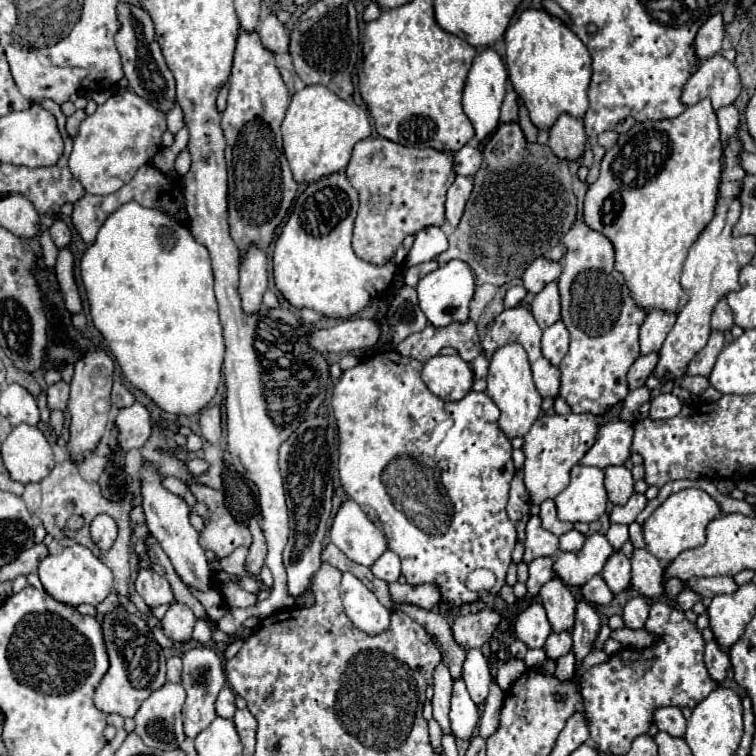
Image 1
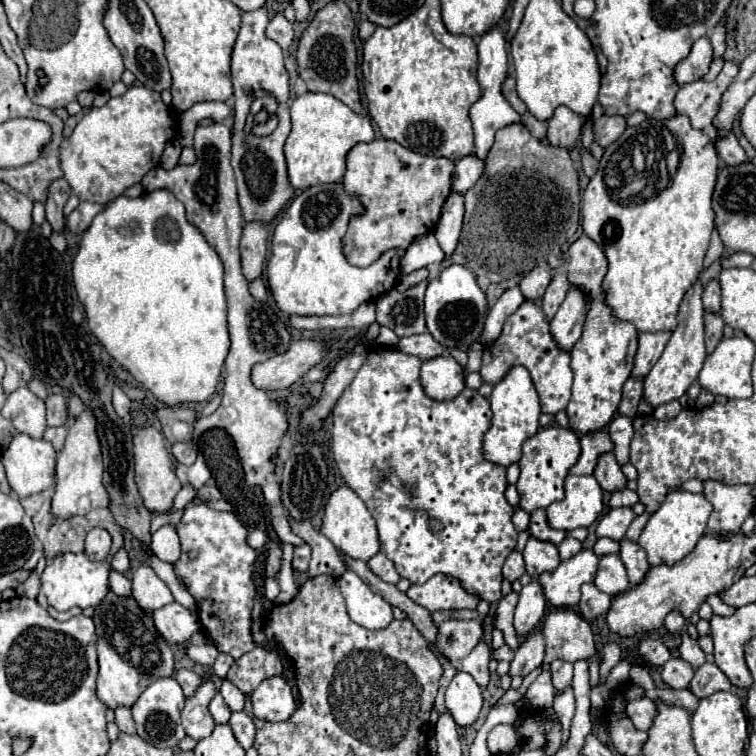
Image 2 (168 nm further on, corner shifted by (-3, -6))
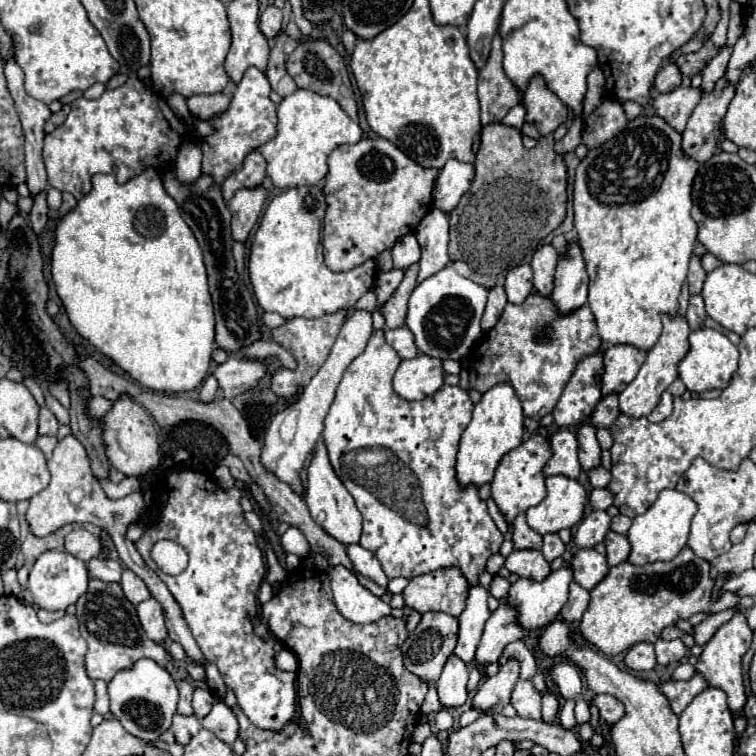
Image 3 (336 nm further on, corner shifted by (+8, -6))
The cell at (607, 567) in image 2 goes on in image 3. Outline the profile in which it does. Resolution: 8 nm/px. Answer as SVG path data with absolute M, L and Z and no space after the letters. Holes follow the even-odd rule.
M594 548L578 550L574 554L570 566L572 566L572 572L574 572L574 580L586 590L592 590L608 574L606 556L596 552Z

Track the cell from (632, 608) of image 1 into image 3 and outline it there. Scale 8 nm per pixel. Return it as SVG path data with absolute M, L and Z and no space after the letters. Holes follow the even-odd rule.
M636 644L628 650L628 654L624 656L624 664L630 670L642 672L642 670L652 670L656 666L656 654L654 654L654 646L652 644Z

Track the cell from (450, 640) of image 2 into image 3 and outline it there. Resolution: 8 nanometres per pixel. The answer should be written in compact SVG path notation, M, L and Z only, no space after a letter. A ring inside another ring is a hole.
M424 612L416 630L410 632L406 642L402 644L404 668L422 678L424 682L436 684L448 656L452 654L452 648L456 646L456 638L458 638L458 620L454 616L448 616L444 612Z

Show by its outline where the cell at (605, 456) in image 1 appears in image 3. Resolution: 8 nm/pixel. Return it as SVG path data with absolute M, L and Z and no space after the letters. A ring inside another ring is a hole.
M560 430L548 438L552 456L544 466L544 476L552 474L562 474L568 478L578 478L582 468L578 462L578 442L574 432L570 430Z

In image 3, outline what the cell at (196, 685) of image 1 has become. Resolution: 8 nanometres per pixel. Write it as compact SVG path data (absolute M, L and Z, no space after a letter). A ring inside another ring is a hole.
M180 714L174 716L172 732L174 732L178 744L186 746L190 742L190 738L196 736L200 730L202 730L202 726L200 726L200 720L196 716L180 716Z

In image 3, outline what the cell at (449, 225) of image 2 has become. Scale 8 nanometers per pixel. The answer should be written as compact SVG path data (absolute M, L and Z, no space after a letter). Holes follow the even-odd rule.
M432 208L418 224L414 236L422 248L422 256L418 262L420 264L418 282L422 282L450 264L450 258L446 252L448 250L448 216L444 216L444 212L440 212L438 208Z

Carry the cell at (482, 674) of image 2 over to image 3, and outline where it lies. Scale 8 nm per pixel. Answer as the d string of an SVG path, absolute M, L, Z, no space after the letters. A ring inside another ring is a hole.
M470 586L468 588L468 598L466 598L466 608L464 612L458 616L458 624L460 624L460 632L458 632L458 644L454 654L460 656L466 664L472 662L472 656L476 652L476 644L480 642L484 624L490 616L488 610L488 590L478 586Z

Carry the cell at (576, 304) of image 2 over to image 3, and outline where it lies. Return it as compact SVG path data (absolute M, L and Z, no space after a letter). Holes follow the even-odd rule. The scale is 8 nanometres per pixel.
M570 240L566 252L560 254L556 264L552 300L562 314L568 314L586 304L586 296L588 296L586 264L578 242Z

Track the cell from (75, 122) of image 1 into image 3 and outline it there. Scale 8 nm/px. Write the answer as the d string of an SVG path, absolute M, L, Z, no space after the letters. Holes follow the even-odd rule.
M62 106L62 110L60 112L56 112L56 114L52 114L52 118L46 122L46 126L44 126L44 130L46 132L52 132L54 128L58 128L64 120L66 120L66 116L68 116L68 112L70 112L70 106Z

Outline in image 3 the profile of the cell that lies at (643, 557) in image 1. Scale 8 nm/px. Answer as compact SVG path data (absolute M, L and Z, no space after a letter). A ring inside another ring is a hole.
M610 530L604 538L604 544L606 544L606 558L608 558L610 566L616 566L628 558L630 542L624 534L616 534Z

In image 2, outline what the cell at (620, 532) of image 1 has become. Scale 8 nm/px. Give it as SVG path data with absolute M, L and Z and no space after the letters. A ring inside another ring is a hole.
M599 538L597 544L593 546L593 552L597 556L607 556L607 554L619 554L621 550L621 544L617 540L611 540L611 538Z

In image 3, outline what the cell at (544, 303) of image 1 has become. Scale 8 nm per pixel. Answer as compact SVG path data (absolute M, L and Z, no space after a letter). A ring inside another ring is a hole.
M552 244L540 246L532 256L532 272L534 272L534 286L542 296L550 296L554 288L554 268L556 268L558 252Z

